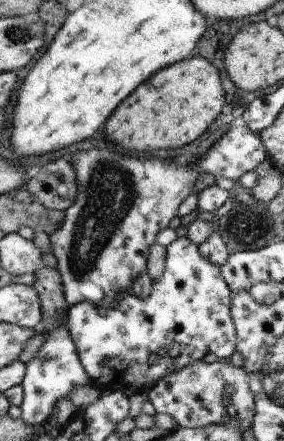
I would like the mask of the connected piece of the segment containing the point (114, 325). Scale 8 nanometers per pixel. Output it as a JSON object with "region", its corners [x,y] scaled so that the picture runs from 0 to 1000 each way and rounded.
{"region":[[[630,537],[585,562],[581,617],[560,639],[539,639],[521,680],[489,680],[458,655],[415,669],[408,694],[394,701],[296,685],[243,694],[232,707],[232,744],[264,776],[299,839],[324,853],[327,875],[349,887],[419,887],[454,878],[532,887],[570,853],[715,814],[729,798],[806,816],[831,796],[827,737],[813,723],[813,655],[775,608],[722,585],[704,560],[658,537]]]}

